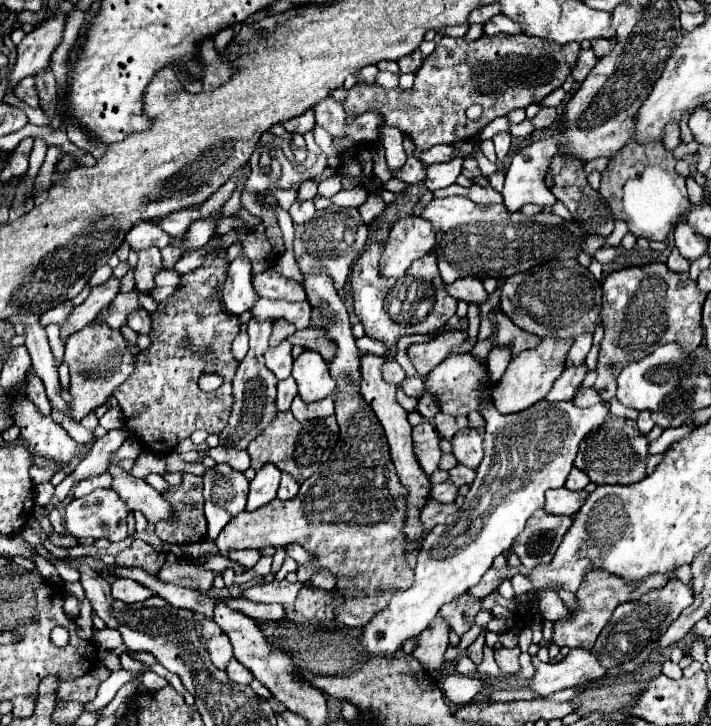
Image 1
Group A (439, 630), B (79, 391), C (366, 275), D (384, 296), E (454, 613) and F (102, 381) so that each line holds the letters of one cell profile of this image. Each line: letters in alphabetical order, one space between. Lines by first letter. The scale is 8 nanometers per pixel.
A
B F
C D
E

